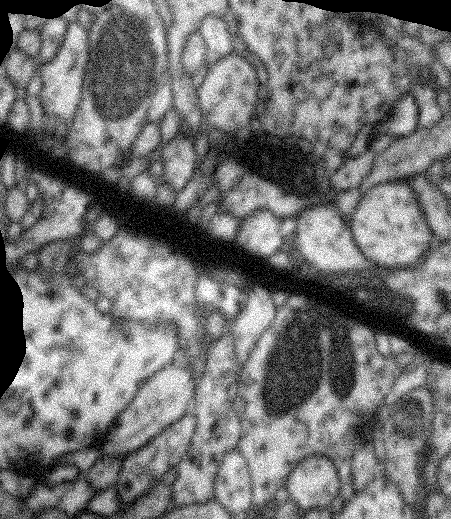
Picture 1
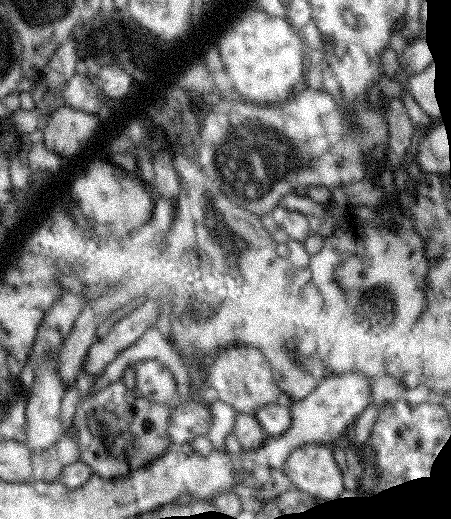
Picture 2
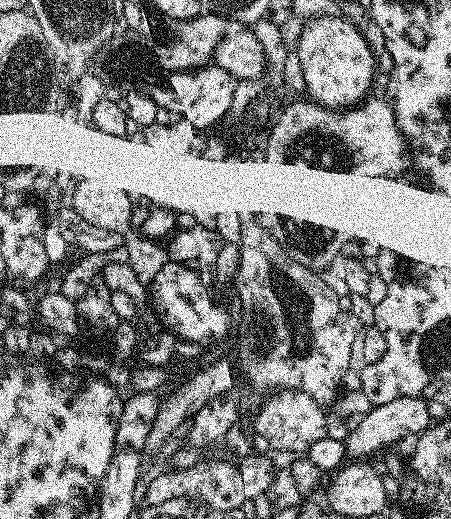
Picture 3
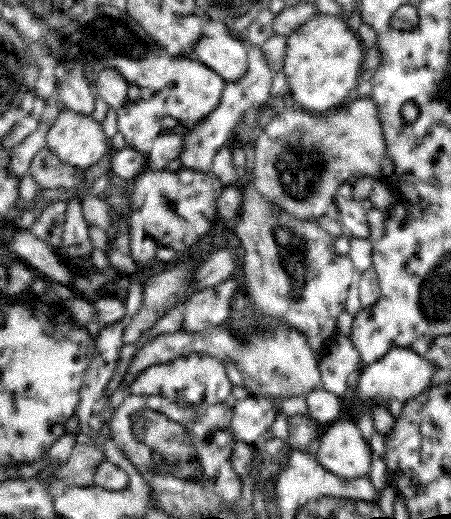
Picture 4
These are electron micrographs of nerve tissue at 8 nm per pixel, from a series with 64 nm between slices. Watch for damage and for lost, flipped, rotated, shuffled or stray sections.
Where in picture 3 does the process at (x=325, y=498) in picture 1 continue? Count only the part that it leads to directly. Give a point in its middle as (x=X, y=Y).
(x=290, y=418)

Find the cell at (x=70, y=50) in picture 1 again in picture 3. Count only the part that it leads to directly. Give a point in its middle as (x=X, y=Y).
(x=13, y=94)

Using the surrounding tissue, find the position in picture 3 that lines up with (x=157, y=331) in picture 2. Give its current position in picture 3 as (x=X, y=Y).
(x=224, y=435)

